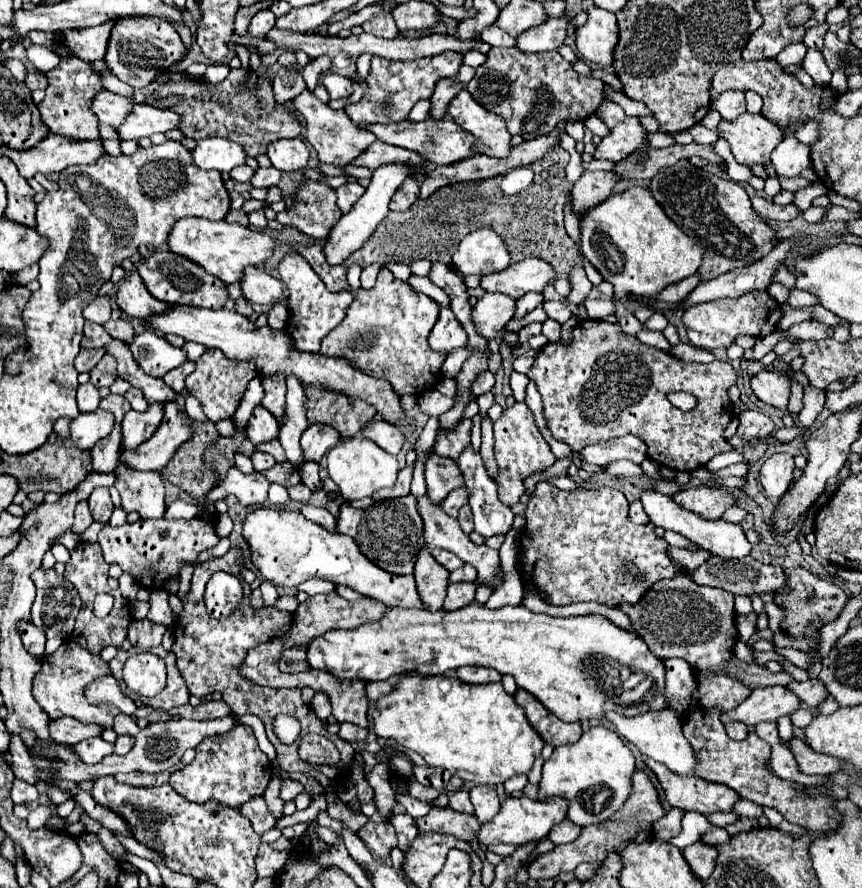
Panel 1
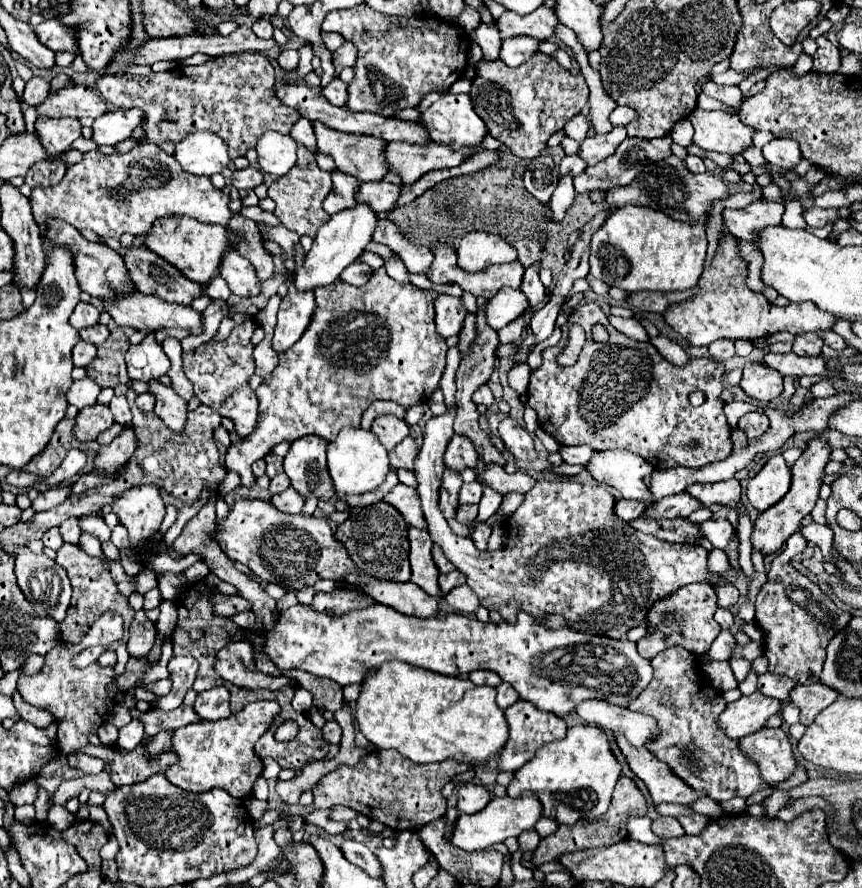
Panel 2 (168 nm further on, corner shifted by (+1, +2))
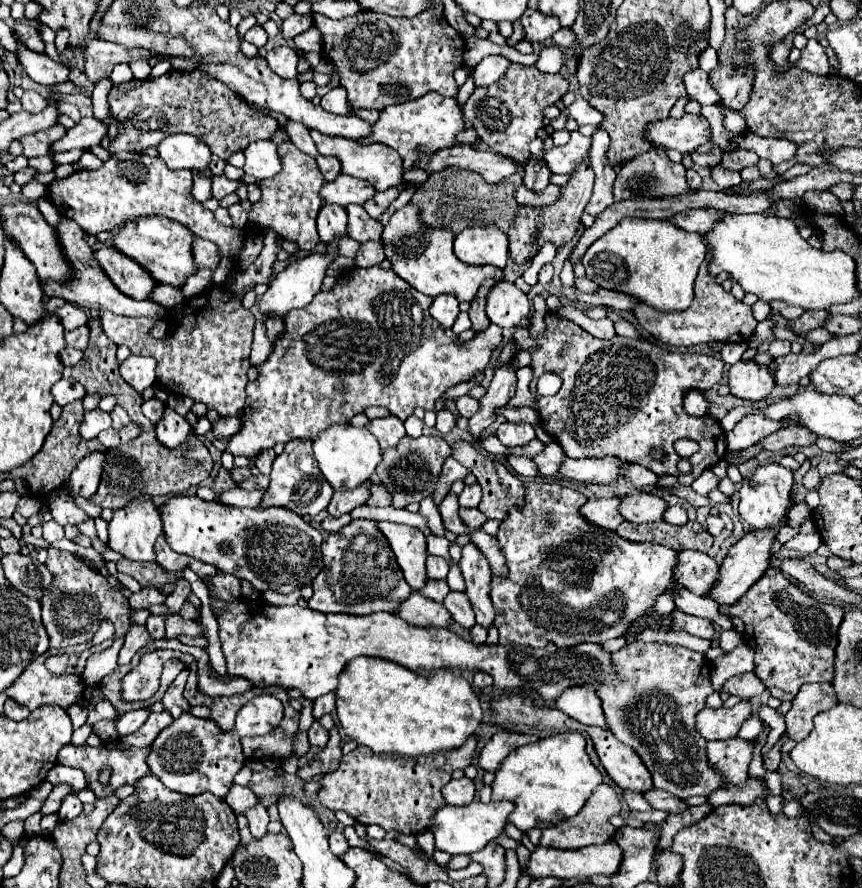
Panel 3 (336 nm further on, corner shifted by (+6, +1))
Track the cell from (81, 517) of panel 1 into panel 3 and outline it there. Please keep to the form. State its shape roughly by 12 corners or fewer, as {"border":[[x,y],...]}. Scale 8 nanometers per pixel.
{"border":[[50,520],[42,538],[50,544],[64,538],[64,528]]}

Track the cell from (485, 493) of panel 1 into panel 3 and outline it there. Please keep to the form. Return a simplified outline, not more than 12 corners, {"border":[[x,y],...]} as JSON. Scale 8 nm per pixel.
{"border":[[474,544],[462,548],[460,570],[476,624],[494,624],[490,568]]}

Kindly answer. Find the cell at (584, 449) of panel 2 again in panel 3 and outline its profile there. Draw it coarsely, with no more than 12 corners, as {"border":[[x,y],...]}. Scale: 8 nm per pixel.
{"border":[[558,442],[544,446],[532,460],[538,474],[548,478],[566,458]]}

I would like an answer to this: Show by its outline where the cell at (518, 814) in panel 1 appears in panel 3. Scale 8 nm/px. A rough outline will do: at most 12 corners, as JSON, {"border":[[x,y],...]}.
{"border":[[512,802],[444,804],[436,850],[474,854],[506,826]]}

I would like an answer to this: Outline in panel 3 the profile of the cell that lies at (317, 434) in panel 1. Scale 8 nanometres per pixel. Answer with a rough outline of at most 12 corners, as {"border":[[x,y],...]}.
{"border":[[292,440],[272,464],[262,508],[320,514],[332,488],[312,442]]}

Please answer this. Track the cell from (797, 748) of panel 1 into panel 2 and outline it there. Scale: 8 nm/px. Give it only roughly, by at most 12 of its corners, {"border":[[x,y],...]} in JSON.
{"border":[[763,727],[741,741],[765,781],[787,781],[797,759],[783,729]]}

